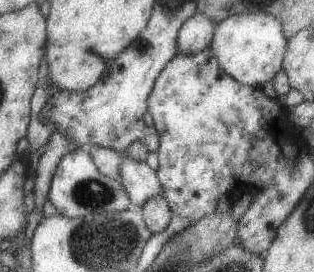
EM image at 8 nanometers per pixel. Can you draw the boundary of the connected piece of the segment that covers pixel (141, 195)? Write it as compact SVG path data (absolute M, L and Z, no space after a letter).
M125 152L120 154L123 156L120 183L127 190L132 205L142 208L149 198L163 194L157 171L152 170L146 161L135 161Z

